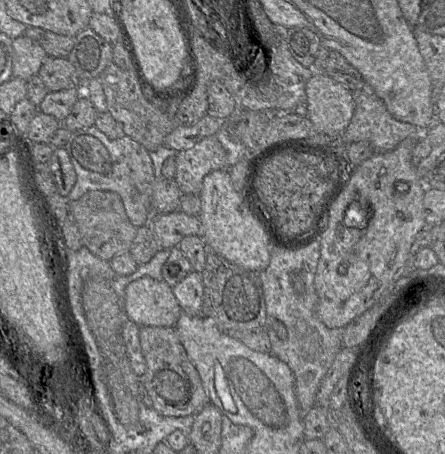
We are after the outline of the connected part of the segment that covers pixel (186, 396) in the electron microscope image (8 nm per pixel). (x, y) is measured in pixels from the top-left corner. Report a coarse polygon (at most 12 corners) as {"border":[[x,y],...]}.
{"border":[[140,327],[152,408],[196,415],[210,403],[174,327]]}

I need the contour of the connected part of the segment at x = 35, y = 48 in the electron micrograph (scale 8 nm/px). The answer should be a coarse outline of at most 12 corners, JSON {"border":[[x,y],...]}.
{"border":[[31,38],[12,41],[12,75],[37,75],[47,53]]}

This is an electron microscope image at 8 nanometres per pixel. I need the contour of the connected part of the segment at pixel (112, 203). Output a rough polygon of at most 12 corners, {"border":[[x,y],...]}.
{"border":[[119,195],[70,201],[82,245],[102,260],[129,251],[137,228]]}

